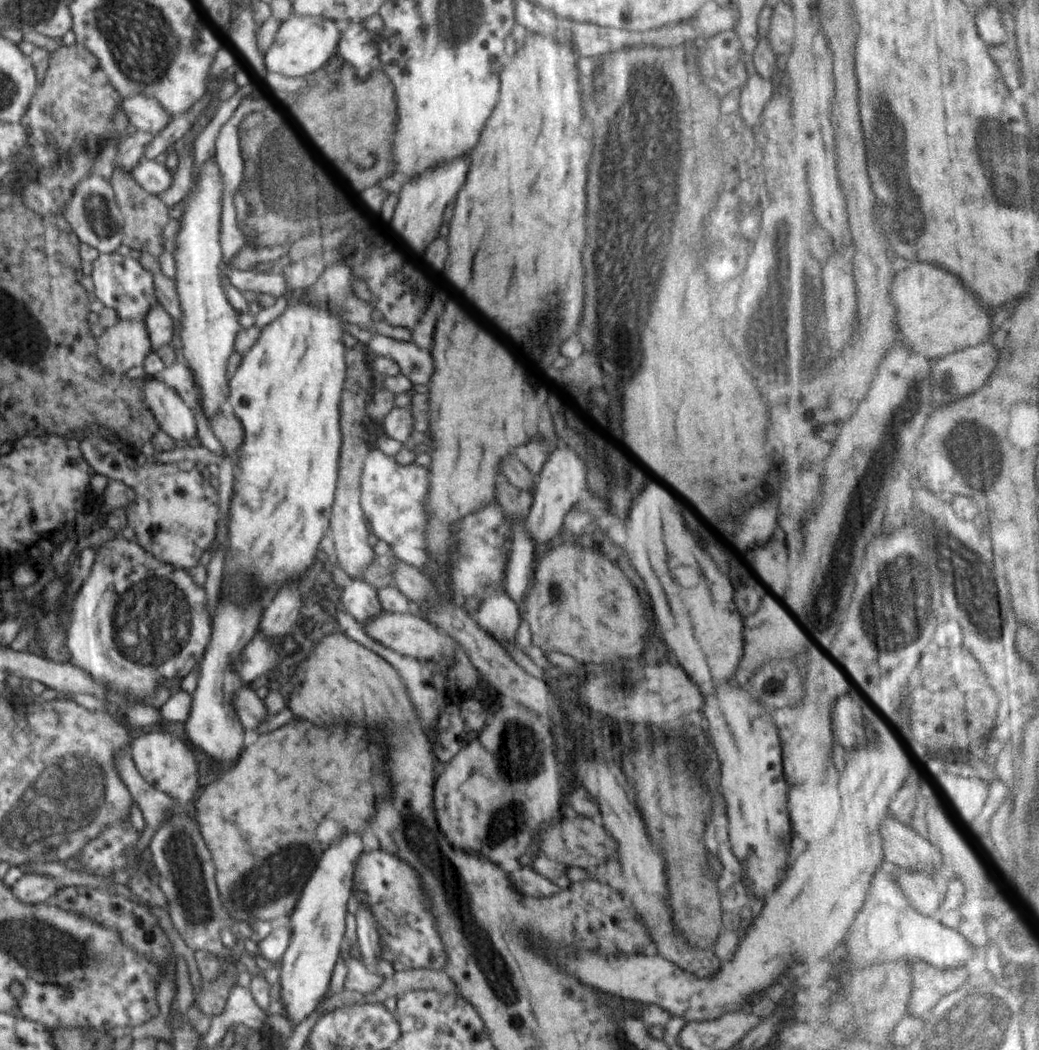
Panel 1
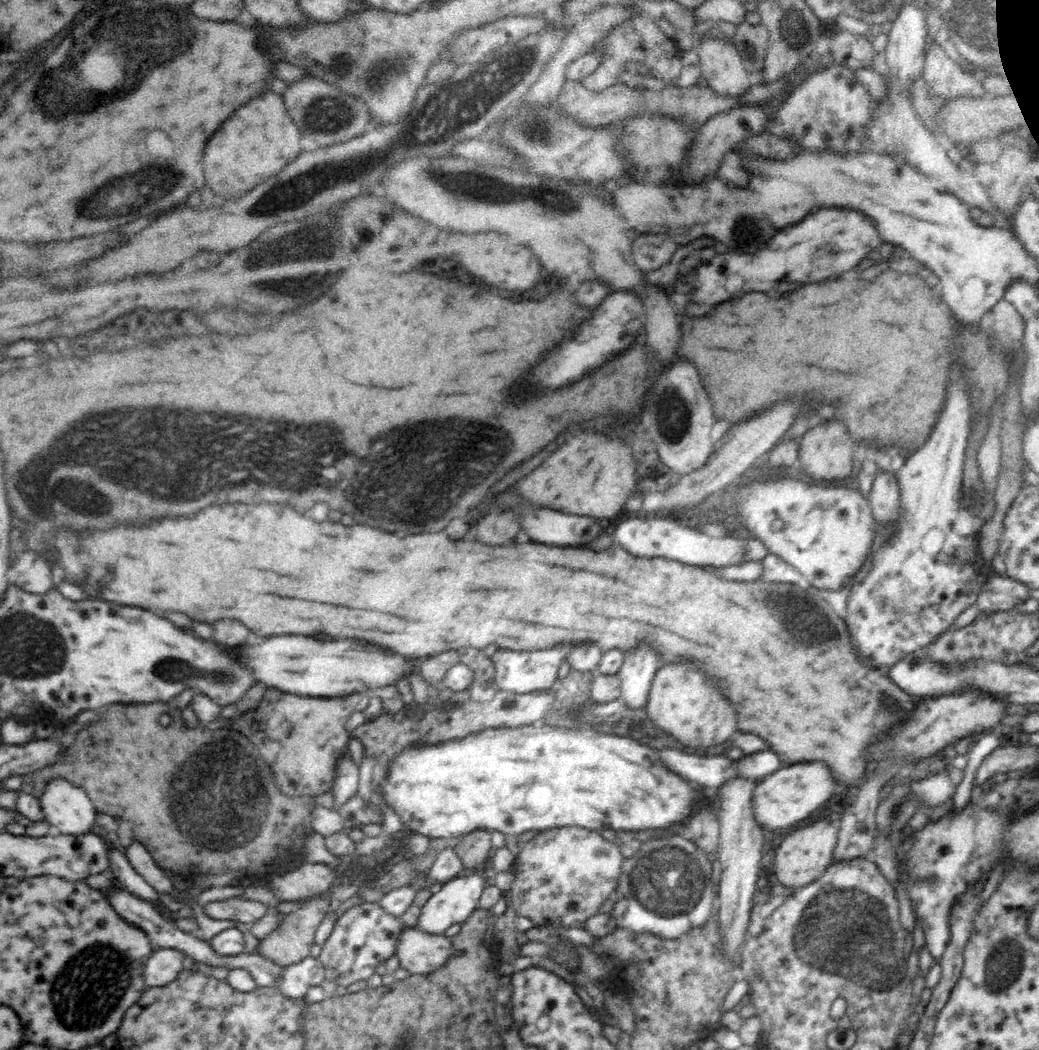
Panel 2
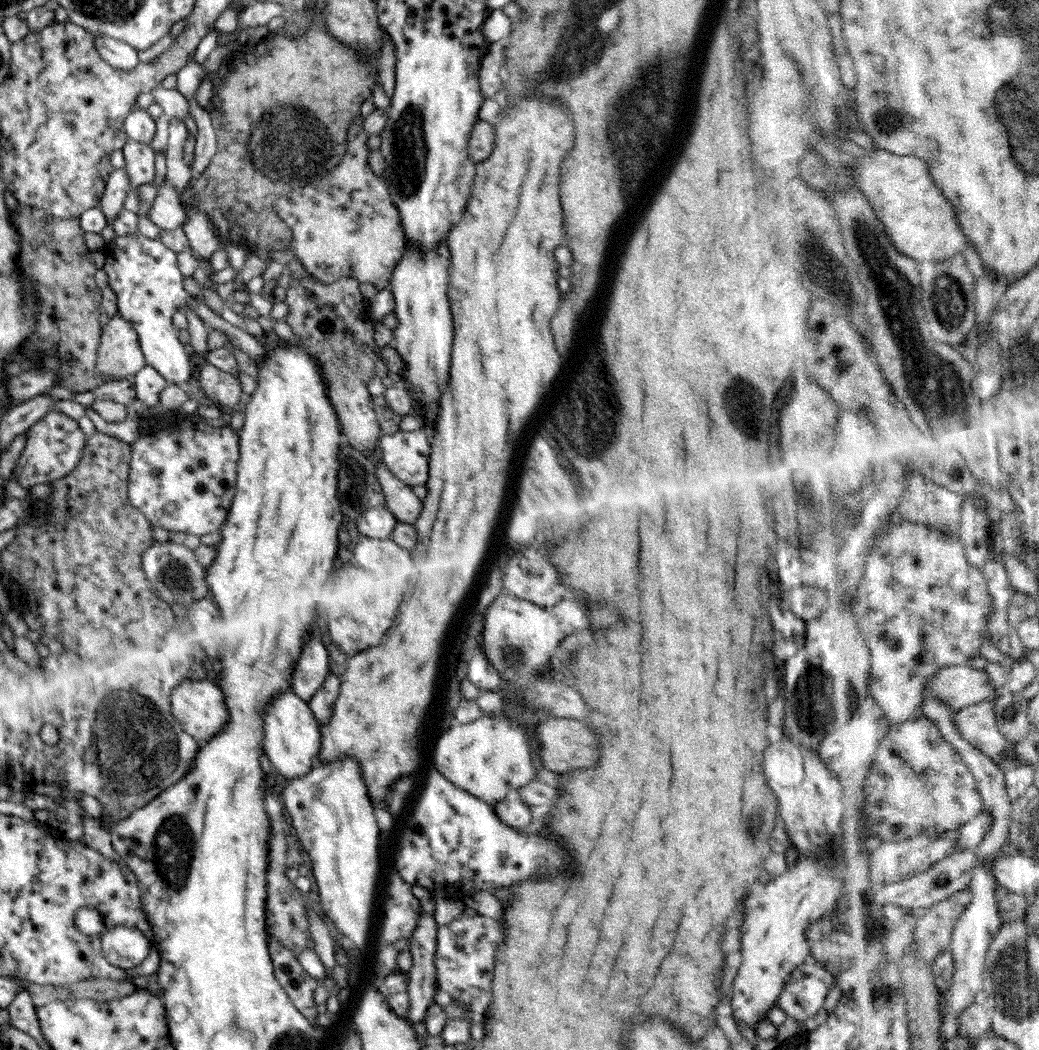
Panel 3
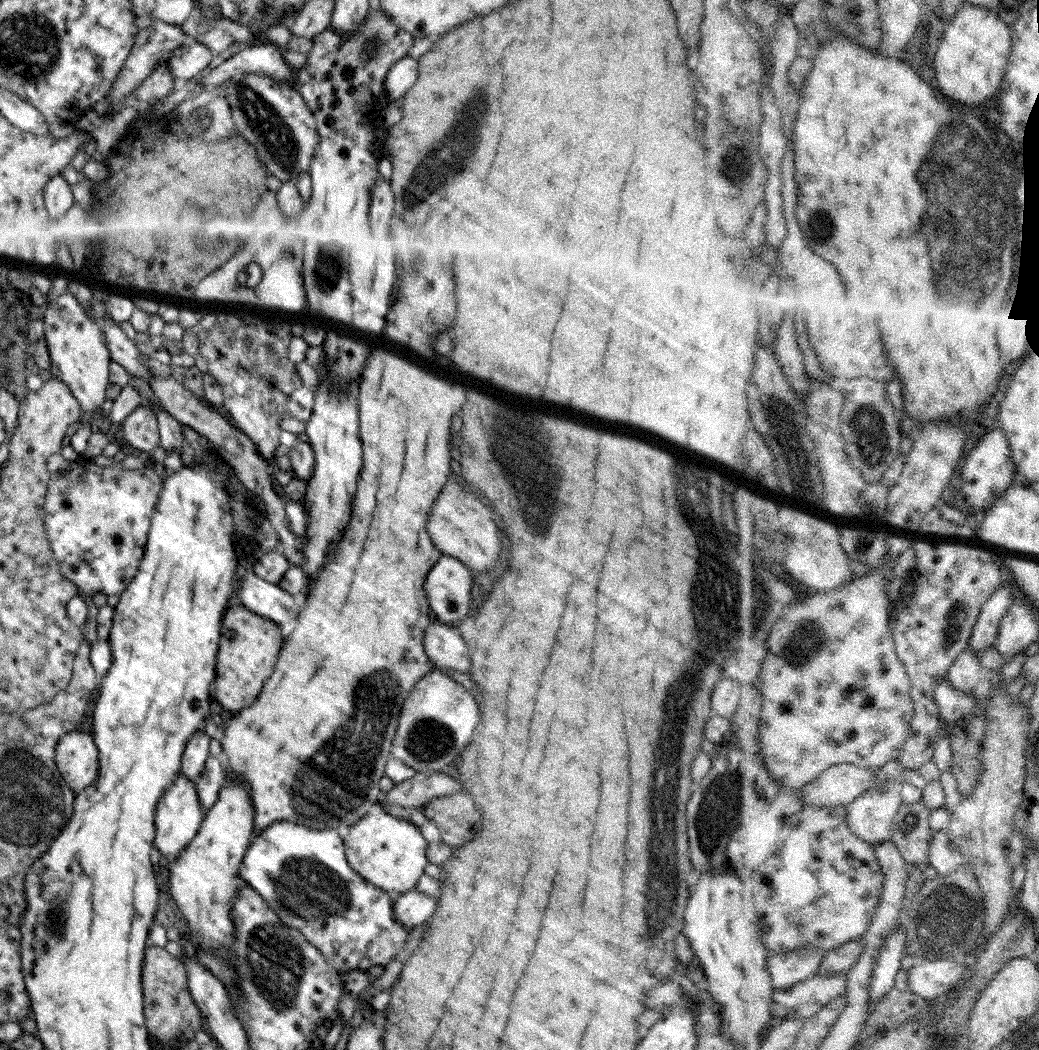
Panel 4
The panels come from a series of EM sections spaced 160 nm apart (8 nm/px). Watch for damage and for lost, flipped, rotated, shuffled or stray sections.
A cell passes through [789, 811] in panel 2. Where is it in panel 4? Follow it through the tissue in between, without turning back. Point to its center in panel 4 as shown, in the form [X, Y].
[179, 816]

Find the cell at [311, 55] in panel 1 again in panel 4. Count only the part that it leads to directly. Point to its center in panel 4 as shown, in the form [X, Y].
[186, 63]

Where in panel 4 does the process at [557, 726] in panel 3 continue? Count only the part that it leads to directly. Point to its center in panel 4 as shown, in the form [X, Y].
[457, 816]

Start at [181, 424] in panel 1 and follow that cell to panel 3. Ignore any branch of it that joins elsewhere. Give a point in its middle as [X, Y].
[146, 275]

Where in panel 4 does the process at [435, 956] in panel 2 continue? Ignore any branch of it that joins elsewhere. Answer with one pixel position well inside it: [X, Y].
[5, 633]

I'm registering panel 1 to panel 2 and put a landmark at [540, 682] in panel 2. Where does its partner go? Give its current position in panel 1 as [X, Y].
[370, 516]

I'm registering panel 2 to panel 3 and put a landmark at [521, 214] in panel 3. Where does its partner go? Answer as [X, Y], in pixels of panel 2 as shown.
[278, 575]

